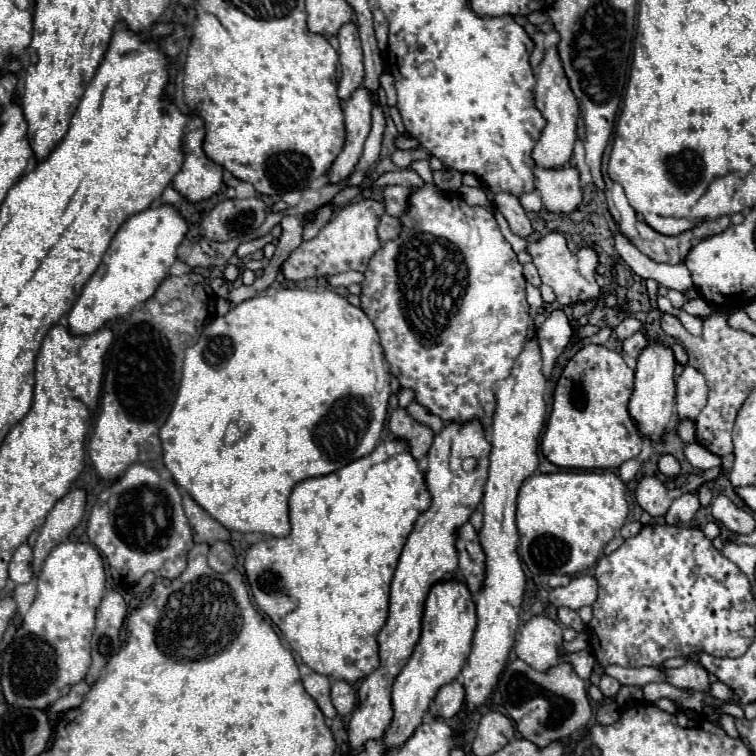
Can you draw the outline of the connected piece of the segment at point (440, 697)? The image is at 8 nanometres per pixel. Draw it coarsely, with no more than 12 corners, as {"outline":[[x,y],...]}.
{"outline":[[450,681],[434,697],[442,719],[464,705],[464,687]]}

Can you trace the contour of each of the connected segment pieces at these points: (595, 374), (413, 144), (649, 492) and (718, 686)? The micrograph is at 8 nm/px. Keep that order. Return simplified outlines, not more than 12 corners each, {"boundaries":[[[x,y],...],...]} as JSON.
{"boundaries":[[[604,345],[564,367],[540,447],[566,469],[638,457],[634,371]],[[400,133],[394,139],[398,149],[420,149],[420,143],[408,135]],[[642,477],[636,503],[652,517],[664,515],[682,491]],[[712,683],[710,693],[718,701],[730,701],[734,691],[724,683]]]}

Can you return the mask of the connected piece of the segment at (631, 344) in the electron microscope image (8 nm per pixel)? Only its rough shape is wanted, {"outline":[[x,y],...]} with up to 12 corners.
{"outline":[[642,331],[624,339],[622,349],[626,355],[638,358],[648,339]]}

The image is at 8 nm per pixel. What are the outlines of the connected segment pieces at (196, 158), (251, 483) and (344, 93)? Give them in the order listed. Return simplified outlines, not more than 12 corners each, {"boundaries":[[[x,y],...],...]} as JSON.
{"boundaries":[[[202,127],[182,141],[172,187],[188,203],[210,199],[224,169],[204,155]],[[332,291],[252,297],[186,349],[160,429],[229,531],[374,451],[390,371]],[[346,23],[340,33],[342,101],[362,87],[364,65],[358,27]]]}

